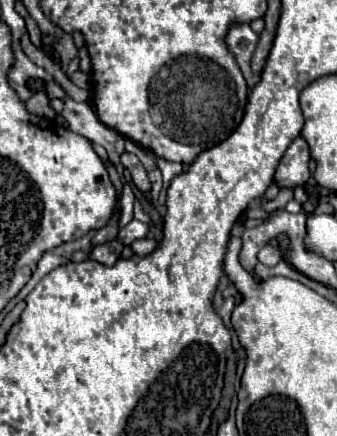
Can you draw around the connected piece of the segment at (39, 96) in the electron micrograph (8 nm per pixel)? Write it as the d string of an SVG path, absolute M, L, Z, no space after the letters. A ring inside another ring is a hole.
M37 92L33 94L31 100L27 100L27 110L45 118L55 118L55 110L49 106L49 96L47 92Z

